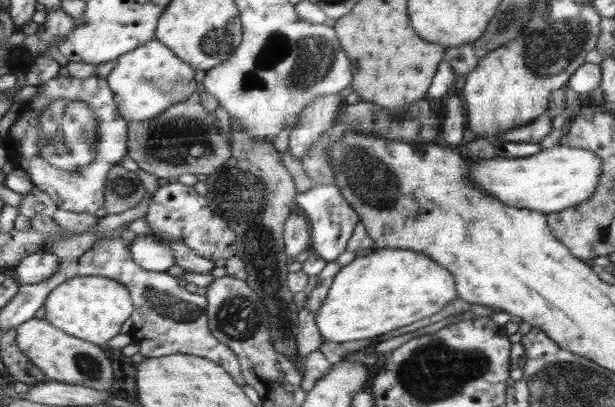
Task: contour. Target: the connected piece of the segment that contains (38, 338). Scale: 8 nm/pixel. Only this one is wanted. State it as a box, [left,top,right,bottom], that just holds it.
[18,317,116,390]

